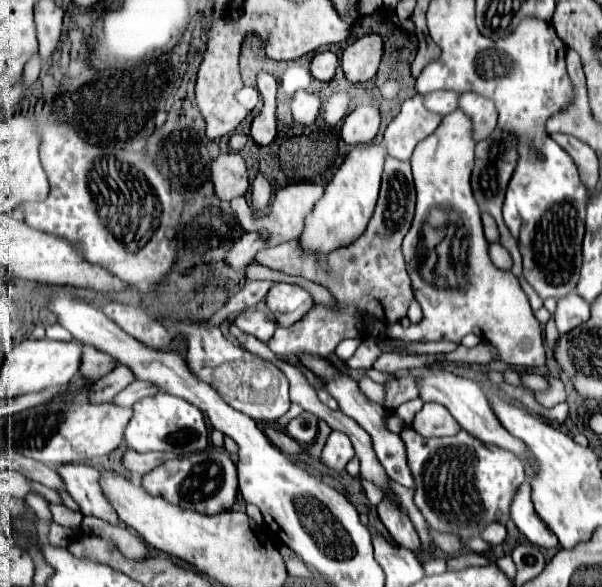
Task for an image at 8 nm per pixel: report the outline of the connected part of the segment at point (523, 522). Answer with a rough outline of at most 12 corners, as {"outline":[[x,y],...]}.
{"outline":[[530,483],[518,489],[510,517],[530,543],[558,547],[538,517]]}

